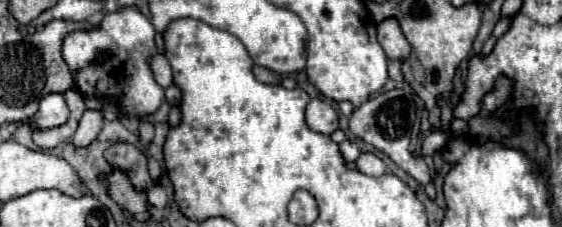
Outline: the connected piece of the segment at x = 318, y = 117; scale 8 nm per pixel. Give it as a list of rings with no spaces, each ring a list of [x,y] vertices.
[[[310,100],[306,106],[306,124],[310,130],[318,132],[318,134],[326,134],[330,136],[336,128],[338,128],[338,116],[336,110],[326,104],[324,100]]]

